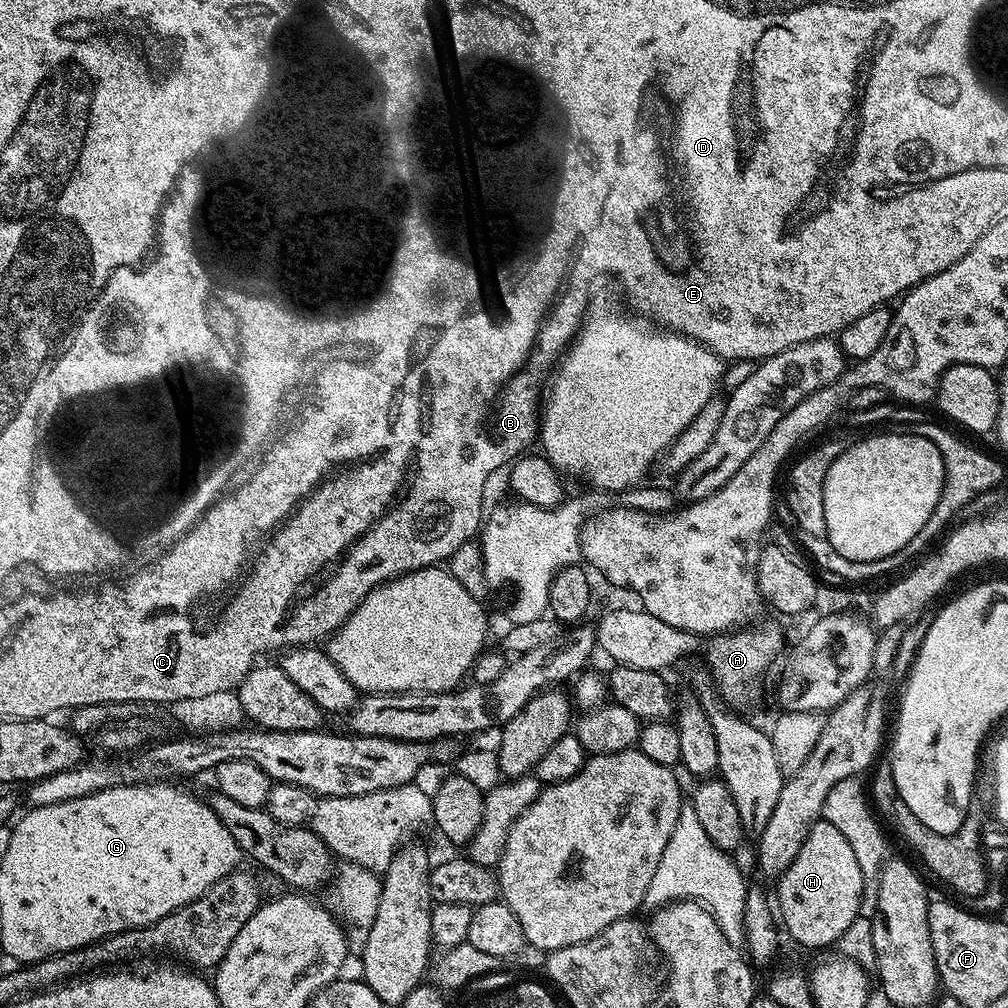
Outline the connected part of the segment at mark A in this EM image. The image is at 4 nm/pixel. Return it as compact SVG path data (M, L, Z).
M757 623L755 626L745 626L727 634L717 634L707 641L703 649L704 656L708 659L706 665L716 690L725 704L733 710L748 708L760 696L760 684L756 679L772 664L772 656L780 652L784 644L784 636L772 624Z

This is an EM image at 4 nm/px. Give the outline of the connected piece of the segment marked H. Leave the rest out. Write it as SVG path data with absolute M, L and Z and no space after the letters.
M823 818L813 824L806 842L802 842L802 850L798 850L798 858L790 862L777 884L780 885L774 900L783 931L787 939L789 936L804 948L828 948L831 944L833 947L850 930L850 922L861 915L860 903L866 897L866 881L850 842Z

